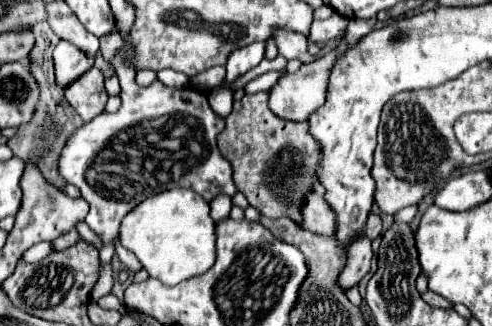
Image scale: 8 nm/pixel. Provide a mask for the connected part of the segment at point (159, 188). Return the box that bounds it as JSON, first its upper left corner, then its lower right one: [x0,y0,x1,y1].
[59,46,237,262]

